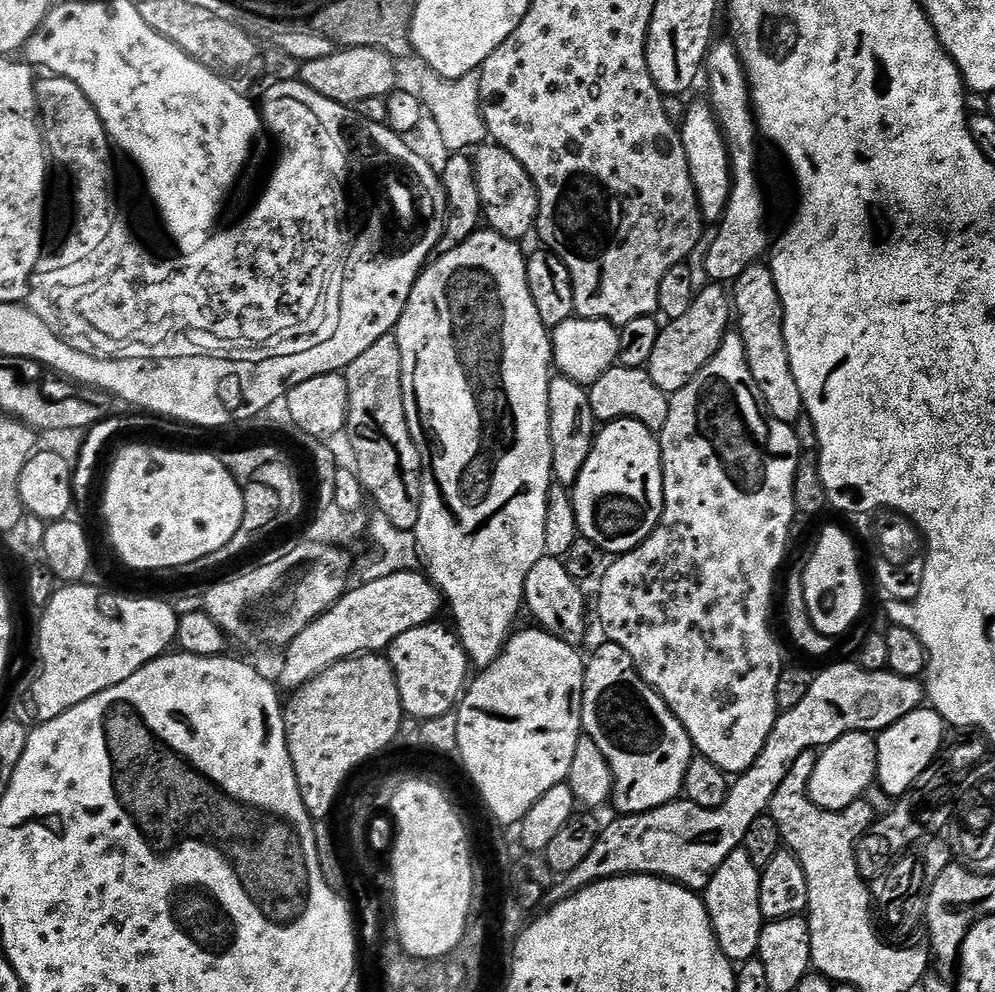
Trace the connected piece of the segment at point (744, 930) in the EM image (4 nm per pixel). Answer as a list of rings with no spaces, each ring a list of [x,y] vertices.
[[[743,847],[736,848],[711,878],[702,894],[715,930],[719,948],[733,964],[743,964],[753,959],[760,948],[764,919],[761,914],[760,874]]]

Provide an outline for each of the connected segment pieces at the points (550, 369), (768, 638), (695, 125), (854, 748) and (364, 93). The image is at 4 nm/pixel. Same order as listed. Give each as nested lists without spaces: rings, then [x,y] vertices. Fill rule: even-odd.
[[[476,230],[471,234],[465,235],[465,240],[461,244],[453,246],[449,252],[444,252],[420,277],[411,285],[408,301],[400,315],[400,321],[396,323],[394,335],[398,342],[398,350],[402,350],[402,398],[406,406],[406,422],[410,426],[410,434],[414,438],[414,442],[420,451],[420,513],[418,514],[418,522],[414,529],[416,533],[416,545],[420,551],[420,564],[429,580],[440,589],[440,595],[446,601],[446,608],[452,611],[452,616],[456,619],[454,623],[454,631],[460,637],[460,645],[464,647],[464,653],[468,655],[469,661],[473,665],[477,664],[477,669],[483,670],[489,668],[492,663],[499,658],[500,653],[504,650],[504,645],[510,639],[510,633],[513,631],[512,623],[516,620],[520,608],[525,607],[524,602],[524,583],[526,582],[526,574],[530,574],[530,570],[534,570],[534,562],[538,562],[546,554],[546,506],[548,505],[548,491],[554,482],[552,475],[552,443],[550,442],[550,382],[554,375],[554,361],[552,358],[552,338],[550,330],[542,322],[542,318],[538,318],[538,306],[534,306],[534,294],[530,294],[530,282],[528,281],[528,262],[526,252],[520,249],[521,245],[514,240],[508,240],[504,236],[499,236],[497,232],[491,230]]]
[[[729,330],[725,333],[724,341],[720,343],[710,362],[706,362],[706,366],[702,366],[702,370],[698,370],[698,374],[694,374],[694,378],[686,382],[682,390],[671,393],[668,405],[670,414],[666,418],[666,426],[658,433],[664,467],[664,509],[660,525],[637,548],[619,553],[612,560],[610,570],[606,570],[606,578],[602,578],[595,593],[594,612],[600,615],[600,628],[608,635],[605,637],[611,643],[622,646],[626,654],[630,654],[640,677],[663,698],[678,722],[682,722],[686,734],[692,740],[693,749],[714,762],[714,766],[718,766],[723,772],[739,774],[750,770],[750,766],[758,762],[758,754],[762,754],[762,746],[766,746],[766,738],[770,738],[770,730],[774,730],[780,712],[776,691],[778,674],[782,674],[786,660],[780,653],[779,642],[772,637],[768,611],[772,608],[772,587],[776,584],[776,571],[788,552],[792,519],[797,519],[798,516],[794,502],[794,474],[798,470],[802,453],[795,427],[786,422],[778,422],[778,418],[770,414],[762,398],[762,390],[758,390],[758,382],[754,382],[754,374],[750,374],[739,331]]]
[[[707,102],[687,105],[688,113],[684,119],[678,135],[684,143],[688,170],[692,176],[692,186],[698,201],[698,207],[705,217],[712,222],[719,221],[723,215],[724,206],[728,203],[728,189],[730,187],[730,161],[728,146],[724,143],[724,134],[720,125],[716,123],[716,116],[712,113],[712,105]]]
[[[851,732],[842,734],[833,744],[824,745],[817,755],[814,774],[810,774],[808,783],[808,796],[825,812],[846,812],[853,807],[855,800],[859,801],[864,791],[876,783],[876,771],[878,770],[878,750],[876,749],[876,736],[871,732]]]
[[[340,48],[333,50],[326,58],[314,58],[314,62],[306,62],[300,66],[298,77],[301,84],[310,86],[314,94],[322,94],[322,98],[330,98],[330,102],[338,102],[345,106],[358,106],[367,100],[383,100],[391,92],[397,91],[397,61],[390,54],[377,48]]]

